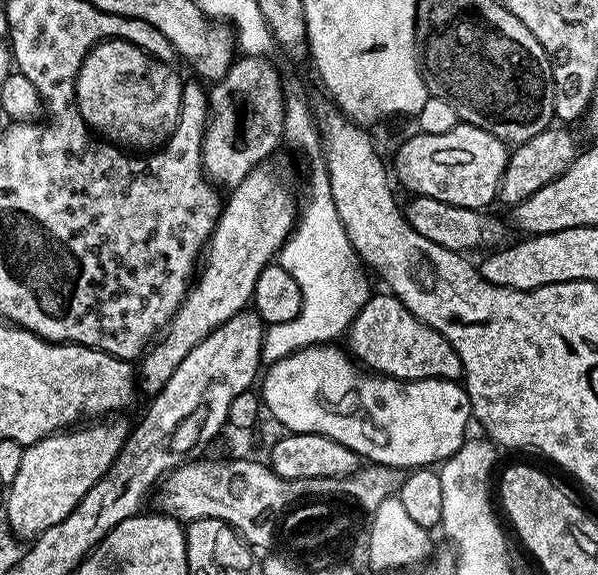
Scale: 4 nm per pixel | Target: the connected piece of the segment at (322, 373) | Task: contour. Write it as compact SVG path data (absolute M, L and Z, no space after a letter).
M319 343L316 347L306 347L300 351L293 352L289 357L281 361L270 364L266 368L267 376L263 379L263 389L261 388L261 402L266 414L269 413L277 422L283 426L282 430L287 433L317 433L325 437L333 437L333 441L341 441L353 453L358 455L360 460L367 463L381 463L386 467L397 467L400 469L418 469L421 467L431 467L442 464L444 459L453 457L465 445L463 439L467 435L467 422L472 422L471 402L467 396L467 389L462 382L454 379L391 379L387 375L377 375L364 369L346 350L343 351L339 345L331 343Z

